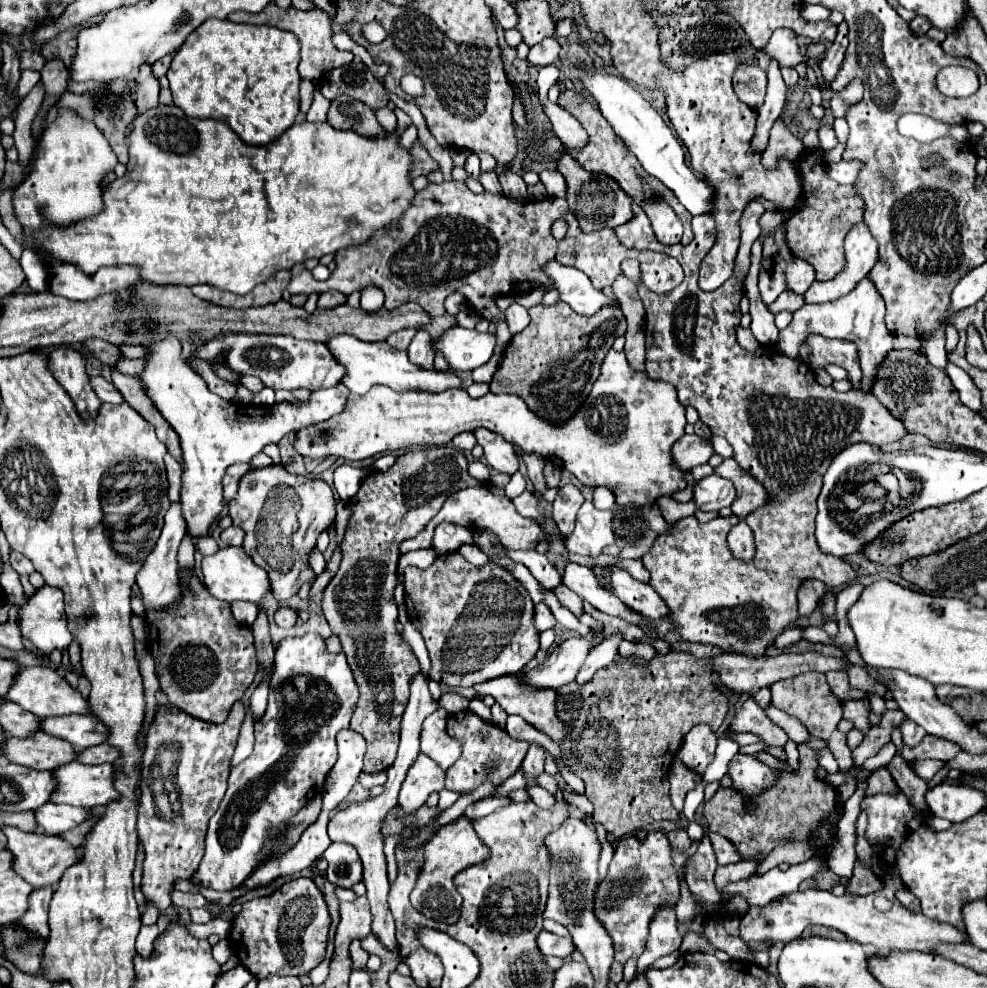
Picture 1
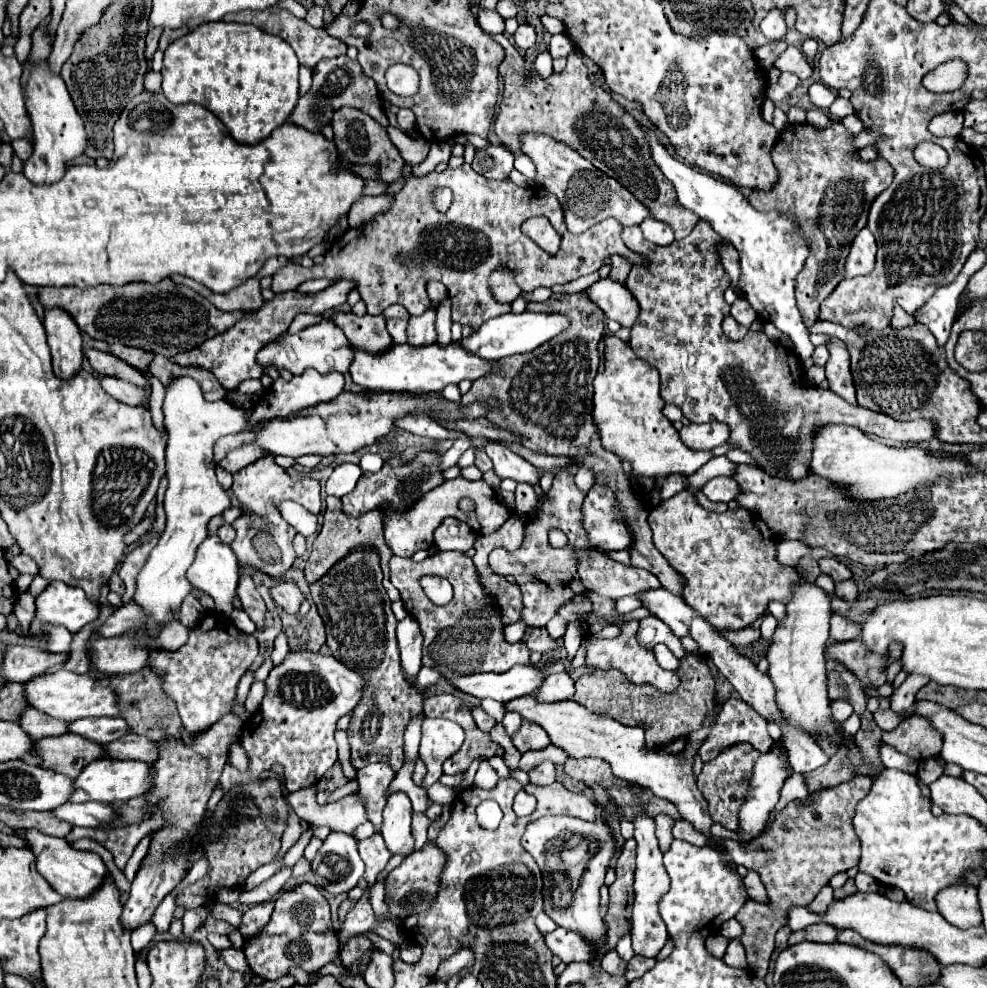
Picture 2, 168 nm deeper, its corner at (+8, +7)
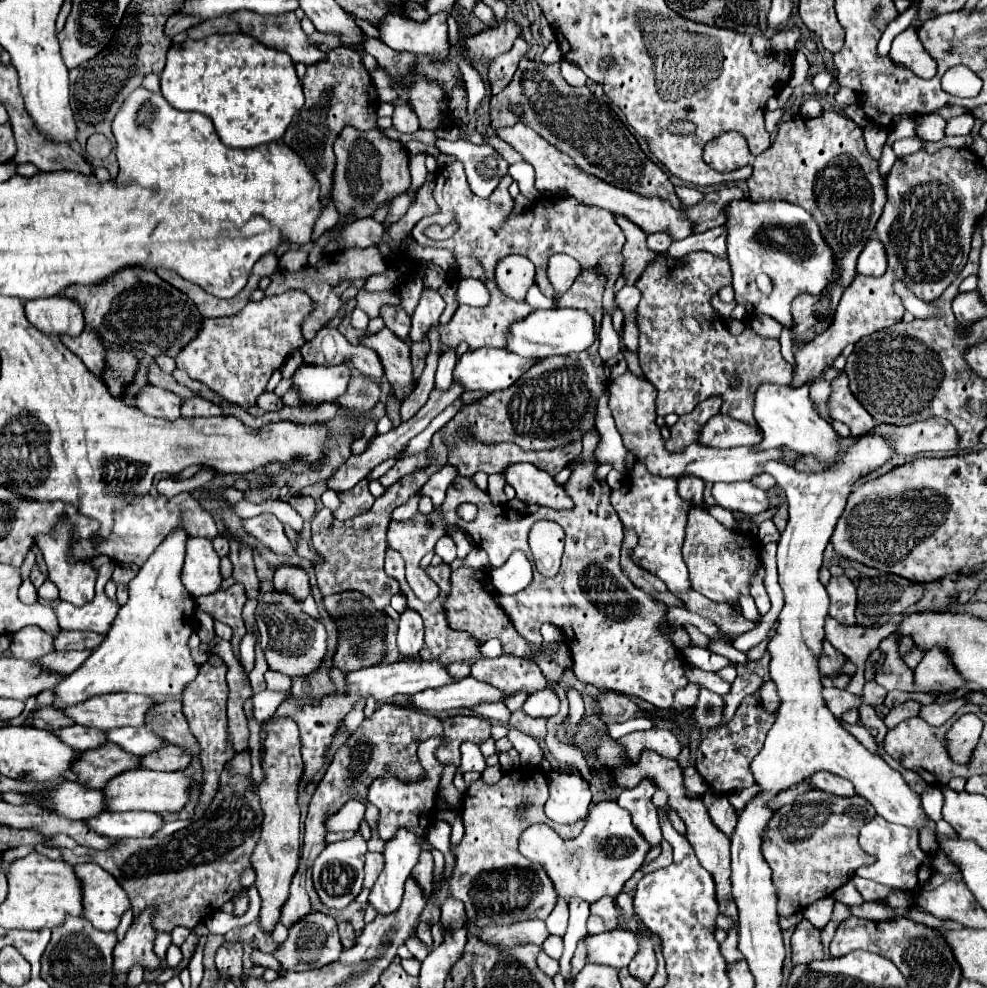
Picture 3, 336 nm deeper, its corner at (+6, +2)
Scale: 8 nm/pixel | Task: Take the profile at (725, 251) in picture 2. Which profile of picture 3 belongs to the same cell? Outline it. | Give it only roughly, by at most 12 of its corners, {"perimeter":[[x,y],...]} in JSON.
{"perimeter":[[725,225],[673,241],[667,253],[679,259],[693,251],[725,257]]}

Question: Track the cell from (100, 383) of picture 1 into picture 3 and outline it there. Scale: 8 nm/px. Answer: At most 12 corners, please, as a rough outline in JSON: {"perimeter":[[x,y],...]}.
{"perimeter":[[149,385],[137,407],[151,417],[181,417],[181,397]]}

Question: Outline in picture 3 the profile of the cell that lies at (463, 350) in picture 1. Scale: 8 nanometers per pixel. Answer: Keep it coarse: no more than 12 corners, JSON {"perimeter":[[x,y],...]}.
{"perimeter":[[583,309],[535,311],[513,323],[521,357],[581,353],[597,339]]}

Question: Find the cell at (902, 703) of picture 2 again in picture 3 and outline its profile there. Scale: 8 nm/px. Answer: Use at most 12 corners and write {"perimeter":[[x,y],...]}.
{"perimeter":[[931,649],[915,667],[917,687],[965,685],[945,649]]}

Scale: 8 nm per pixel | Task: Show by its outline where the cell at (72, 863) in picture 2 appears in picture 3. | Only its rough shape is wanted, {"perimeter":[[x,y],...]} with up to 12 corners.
{"perimeter":[[97,863],[77,865],[83,917],[115,931],[131,907],[127,893]]}

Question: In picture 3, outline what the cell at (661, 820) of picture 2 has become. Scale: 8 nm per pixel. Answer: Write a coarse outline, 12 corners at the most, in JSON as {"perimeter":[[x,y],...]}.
{"perimeter":[[667,841],[661,843],[661,855],[641,867],[643,873],[671,865],[673,849]]}

